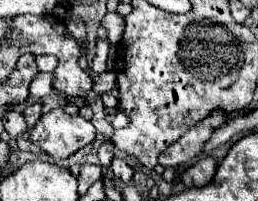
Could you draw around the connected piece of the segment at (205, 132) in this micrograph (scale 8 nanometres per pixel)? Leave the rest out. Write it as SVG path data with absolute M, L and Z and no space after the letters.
M216 111L216 113L210 113L210 117L206 117L204 121L200 121L200 125L188 129L188 133L184 133L184 137L180 137L180 141L176 141L174 145L170 145L164 155L160 155L160 165L164 167L176 167L180 163L188 163L192 161L200 149L202 149L202 143L212 135L212 131L222 125L224 119L228 119L230 115L222 113L222 111Z

